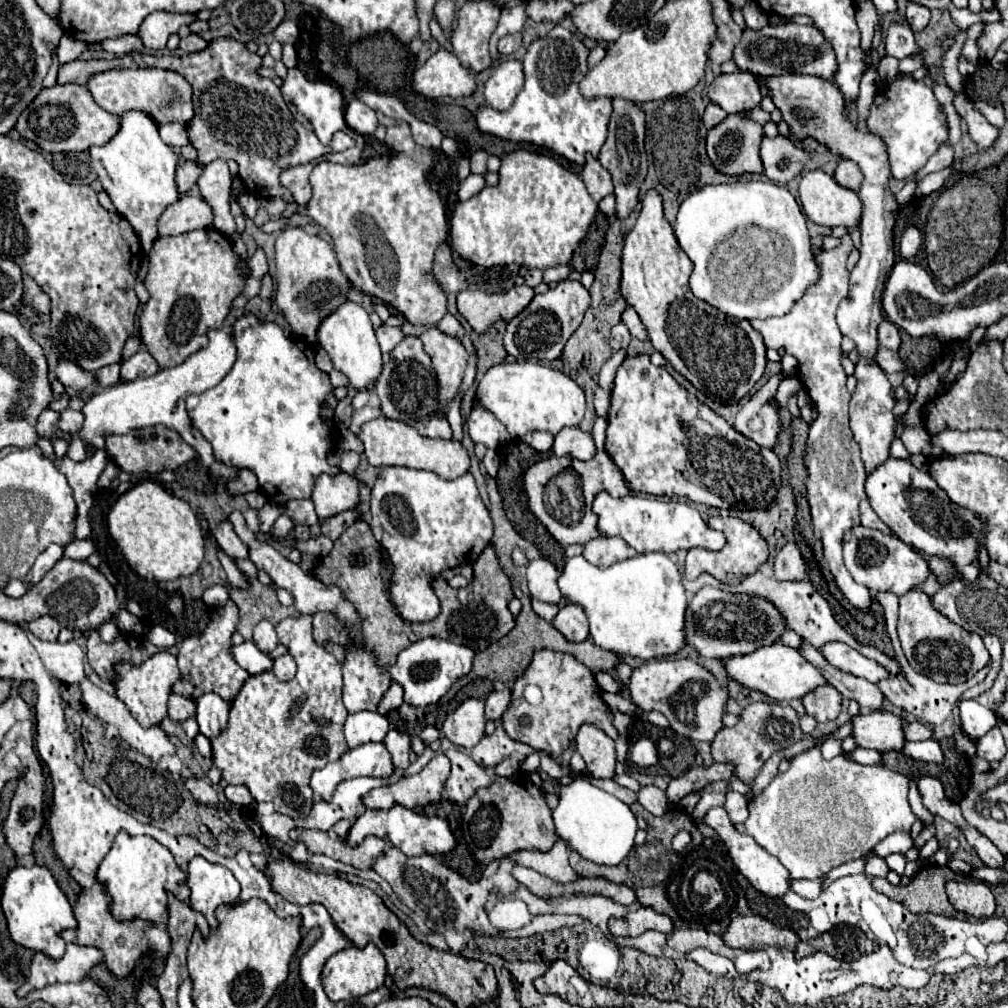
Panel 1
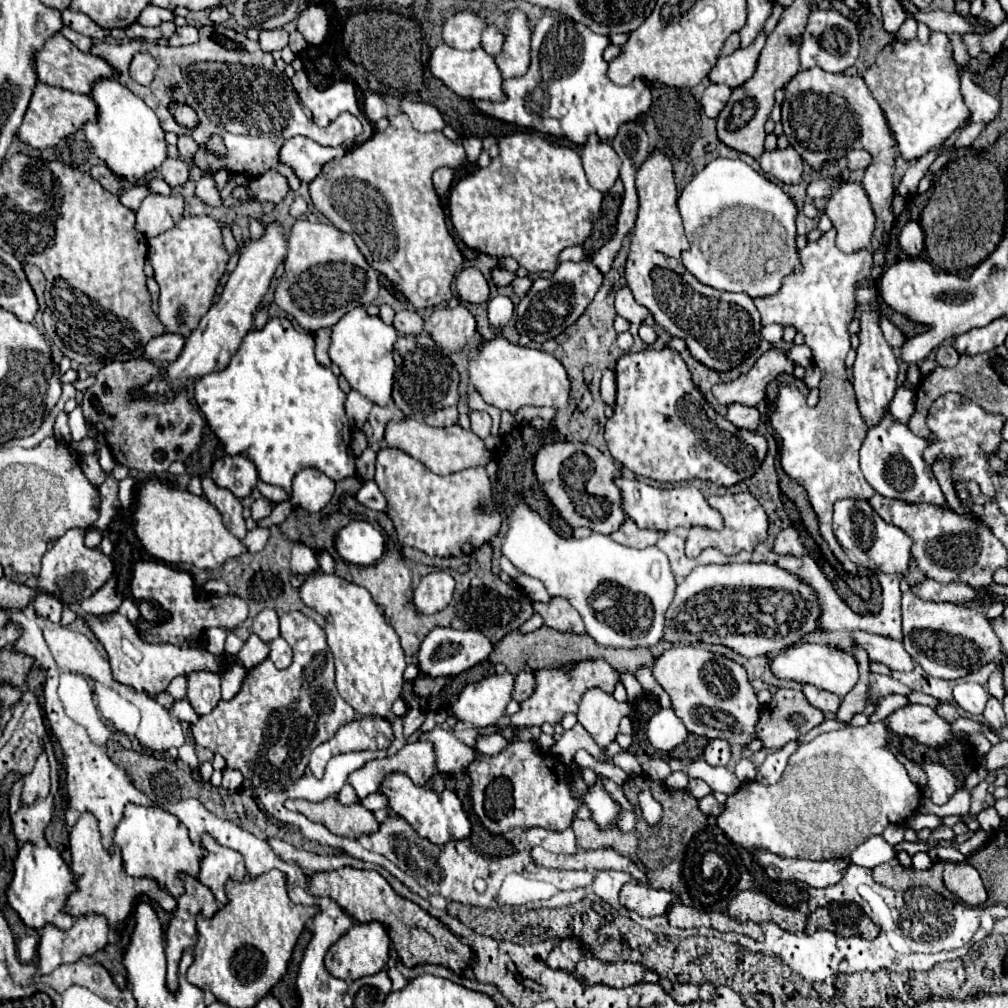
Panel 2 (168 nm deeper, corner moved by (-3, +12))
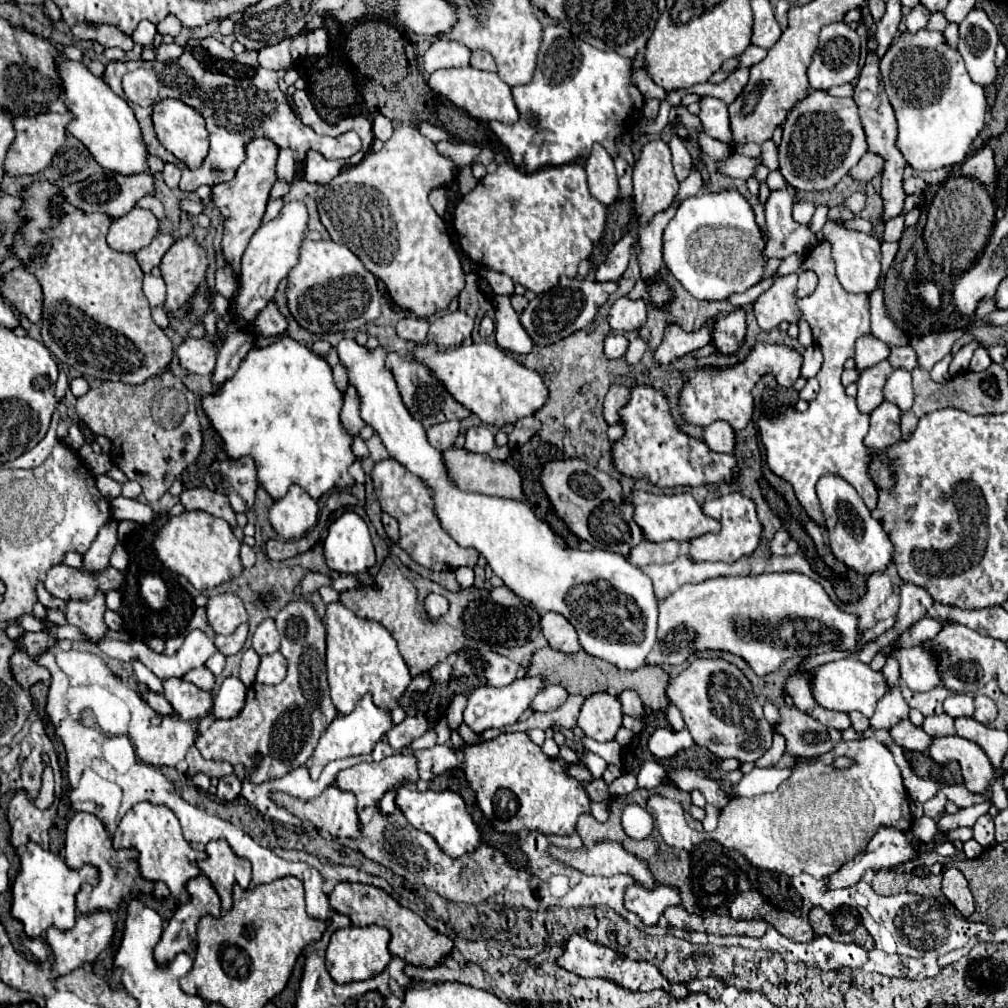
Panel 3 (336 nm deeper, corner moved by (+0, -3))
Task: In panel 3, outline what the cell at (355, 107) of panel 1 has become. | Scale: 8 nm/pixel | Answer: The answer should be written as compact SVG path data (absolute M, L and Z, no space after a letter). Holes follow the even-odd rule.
M375 115L375 119L373 119L373 135L377 139L381 139L381 141L387 141L393 135L391 119L387 119L383 115Z

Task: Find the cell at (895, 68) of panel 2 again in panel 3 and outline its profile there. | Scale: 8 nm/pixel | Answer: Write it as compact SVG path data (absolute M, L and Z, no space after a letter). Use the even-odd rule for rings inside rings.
M919 29L917 33L901 33L901 37L887 49L883 59L879 61L879 71L885 85L885 93L895 109L895 119L899 125L895 145L903 153L905 161L915 171L933 171L939 167L963 163L967 153L971 151L973 139L985 125L987 99L983 87L979 83L973 83L973 79L969 77L959 51L947 45L945 35L941 31L929 29Z

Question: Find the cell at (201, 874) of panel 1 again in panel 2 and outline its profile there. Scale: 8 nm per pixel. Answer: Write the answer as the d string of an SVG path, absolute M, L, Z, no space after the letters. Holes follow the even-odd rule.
M210 834L202 836L202 846L206 850L206 856L200 862L200 876L198 880L212 890L216 902L220 906L226 904L226 894L224 894L224 884L228 880L242 882L246 876L244 860L238 852L220 846Z

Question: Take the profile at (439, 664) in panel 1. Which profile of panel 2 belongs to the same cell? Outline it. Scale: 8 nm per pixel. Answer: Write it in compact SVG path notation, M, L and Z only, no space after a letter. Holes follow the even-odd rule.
M434 628L420 644L418 652L418 668L428 678L444 678L450 674L460 674L474 664L488 658L492 652L490 640L476 630L454 630L454 628Z

